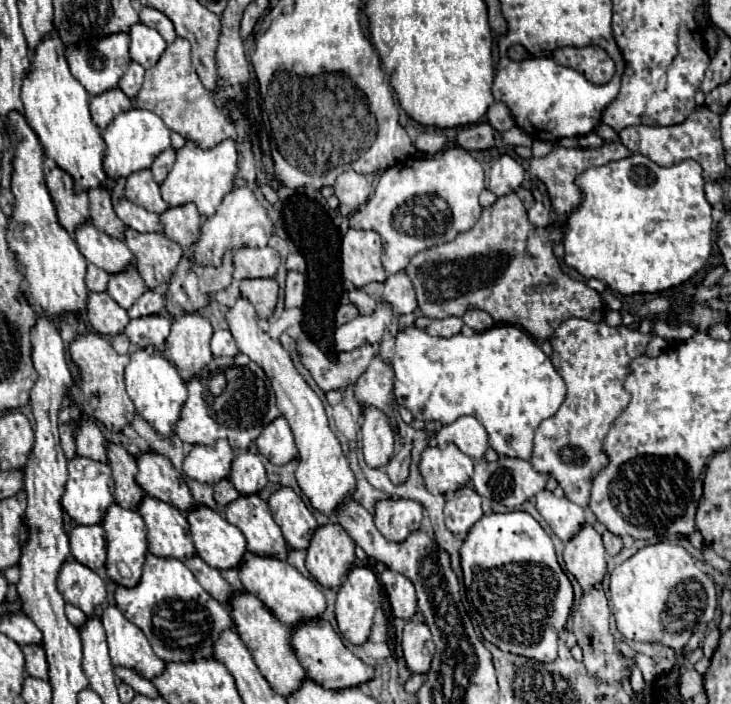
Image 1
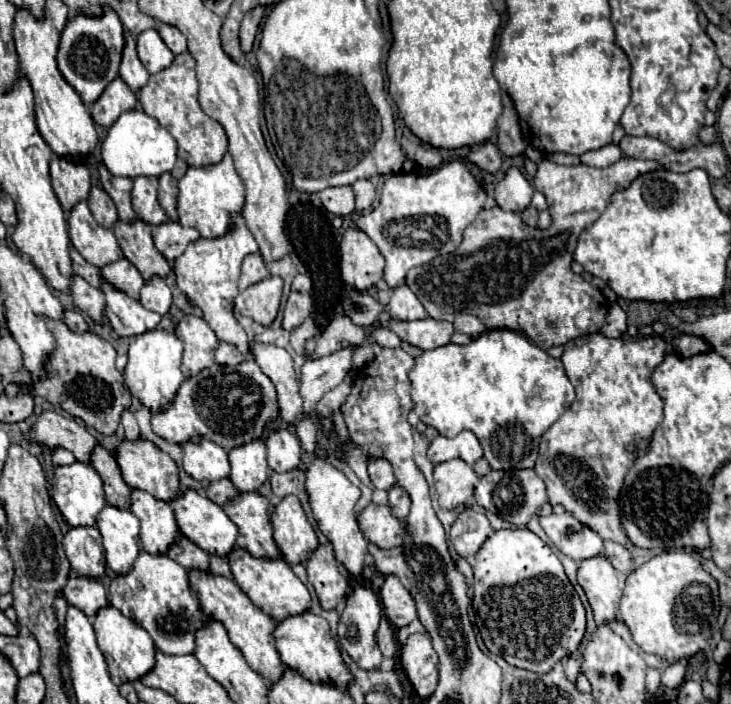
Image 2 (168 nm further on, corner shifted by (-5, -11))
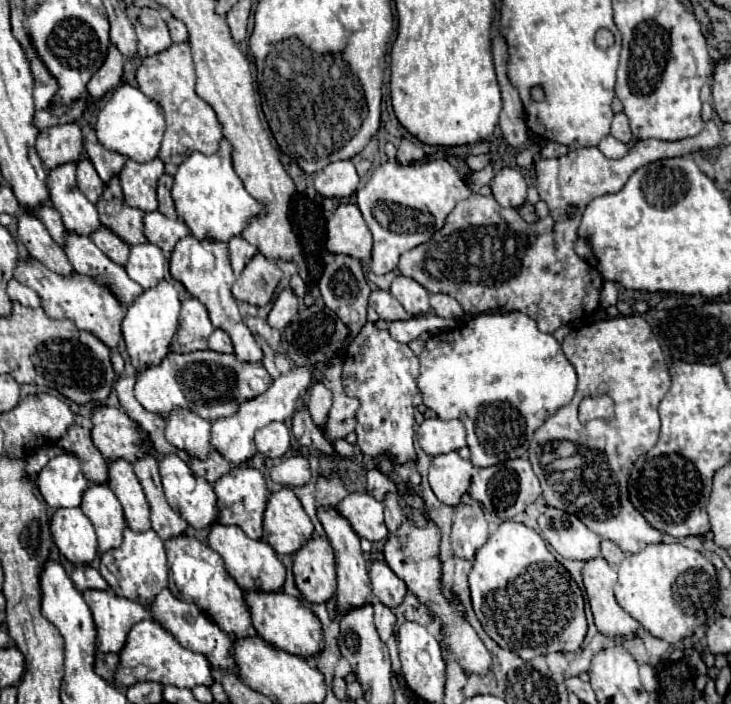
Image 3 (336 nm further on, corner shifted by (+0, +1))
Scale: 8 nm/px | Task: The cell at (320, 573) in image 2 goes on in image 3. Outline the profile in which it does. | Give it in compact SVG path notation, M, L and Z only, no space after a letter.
M322 536L310 538L294 554L292 572L296 588L308 602L328 602L336 592L336 564L330 542Z

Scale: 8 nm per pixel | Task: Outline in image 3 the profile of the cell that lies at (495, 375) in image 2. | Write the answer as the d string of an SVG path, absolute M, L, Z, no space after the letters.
M522 312L478 314L464 326L434 334L426 342L420 354L418 388L424 396L424 404L432 408L438 418L462 420L468 432L470 462L476 468L488 468L510 458L528 456L528 444L534 432L546 418L572 400L576 392L576 370L564 356L560 342L552 334L540 332L530 316Z

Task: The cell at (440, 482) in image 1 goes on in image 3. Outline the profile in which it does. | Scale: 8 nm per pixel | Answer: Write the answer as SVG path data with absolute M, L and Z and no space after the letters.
M458 452L434 456L428 478L436 498L448 506L458 506L462 494L470 486L472 470L472 462L460 458Z

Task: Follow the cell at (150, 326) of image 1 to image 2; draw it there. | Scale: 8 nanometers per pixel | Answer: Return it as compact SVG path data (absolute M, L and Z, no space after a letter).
M103 280L103 294L107 298L107 318L113 330L119 336L131 338L143 332L151 332L155 324L159 324L161 316L157 312L145 310L137 300L129 298L127 294L115 290L111 284Z

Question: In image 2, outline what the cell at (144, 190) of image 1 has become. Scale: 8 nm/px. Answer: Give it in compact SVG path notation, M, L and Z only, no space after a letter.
M139 176L133 186L133 208L139 220L147 224L163 224L167 222L167 214L157 202L157 178Z

